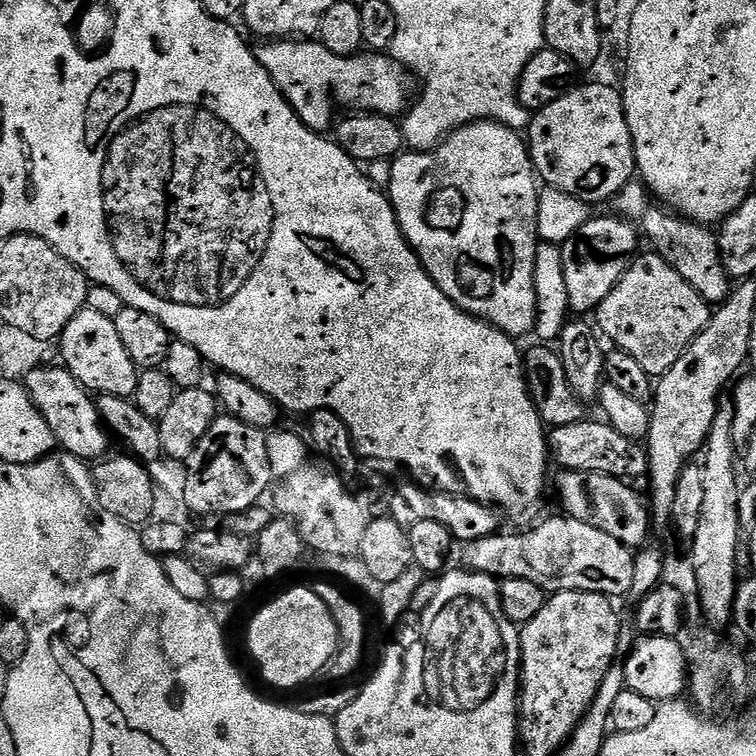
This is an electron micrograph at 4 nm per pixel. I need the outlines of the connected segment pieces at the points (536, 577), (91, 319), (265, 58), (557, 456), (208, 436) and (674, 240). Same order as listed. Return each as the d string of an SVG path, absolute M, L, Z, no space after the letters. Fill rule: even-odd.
M567 514L559 515L553 520L541 519L533 532L520 532L517 536L497 534L467 541L463 545L463 567L500 580L526 578L526 582L534 582L545 594L597 592L609 598L627 597L634 586L633 549L602 530L594 530L594 526L573 520Z
M84 307L74 318L70 318L70 326L61 334L58 347L63 367L89 393L102 396L135 397L140 372L136 364L126 354L126 346L122 346L122 338L118 338L116 321L97 314L95 310Z
M272 38L261 44L264 45L255 49L258 62L268 71L300 121L317 134L323 133L323 128L333 127L337 119L336 104L352 108L348 110L367 110L393 118L409 107L410 73L391 55L339 56L312 38Z
M585 418L578 422L570 422L570 426L558 426L547 433L548 450L553 461L560 463L561 469L568 469L571 472L597 472L613 476L622 481L636 482L636 479L648 475L648 453L643 443L626 438L626 434L618 434L614 426L603 419L591 420Z
M220 414L215 422L206 430L202 442L194 446L194 454L187 458L188 473L186 485L186 506L192 514L200 516L217 516L223 518L232 512L245 511L247 508L259 505L264 500L264 491L269 491L273 483L272 463L268 453L268 438L265 429L255 428L239 421L238 418Z
M649 206L642 217L643 239L652 243L651 251L661 256L710 306L723 302L729 296L734 287L734 281L723 266L723 260L719 254L719 242L717 233L711 227L696 223L695 220L685 220L683 216L669 210L664 206Z

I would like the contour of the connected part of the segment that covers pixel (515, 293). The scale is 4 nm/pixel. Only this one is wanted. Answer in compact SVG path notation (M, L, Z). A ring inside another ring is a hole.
M475 120L473 124L464 124L449 132L435 148L431 150L408 150L391 161L386 172L386 195L392 202L392 209L400 223L400 229L408 245L411 246L420 264L430 274L430 278L463 312L468 312L477 320L484 320L493 328L502 330L513 338L521 338L536 327L536 295L534 294L534 254L538 243L538 202L541 185L538 183L536 169L532 167L532 154L528 151L525 137L517 129L497 124L494 120Z

